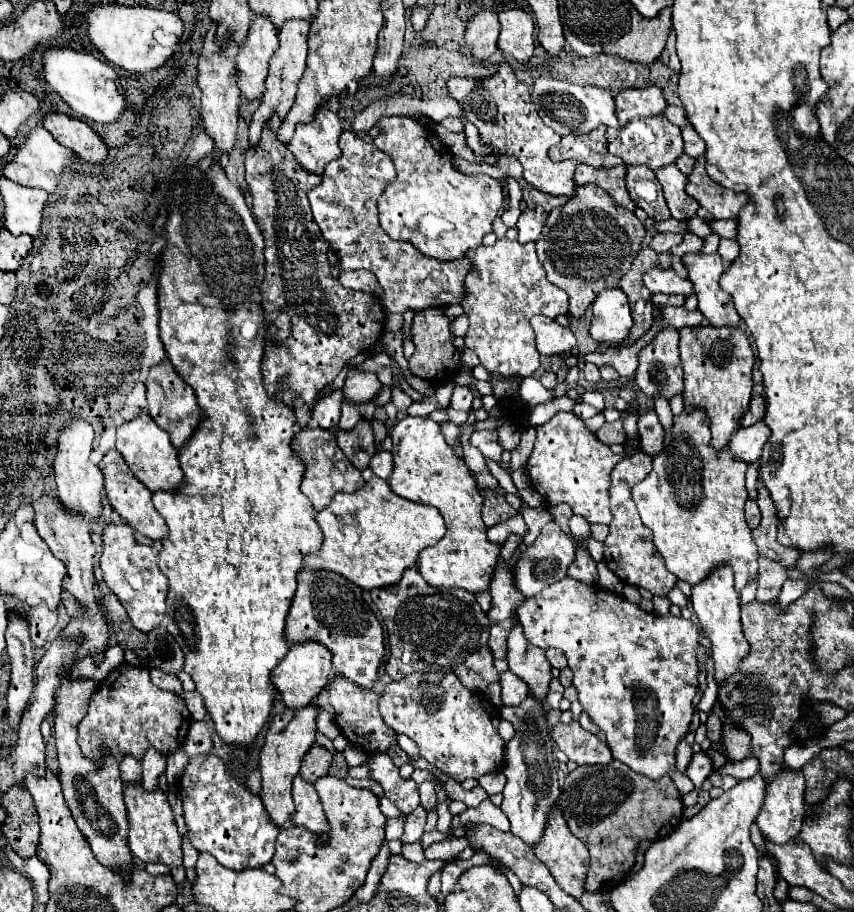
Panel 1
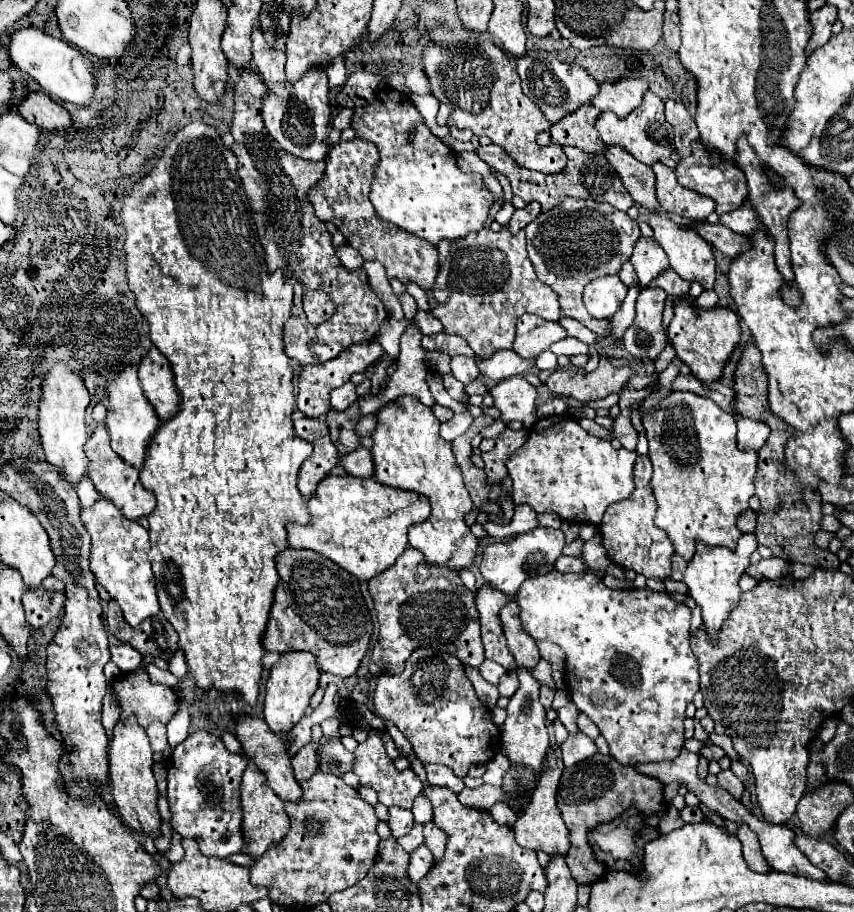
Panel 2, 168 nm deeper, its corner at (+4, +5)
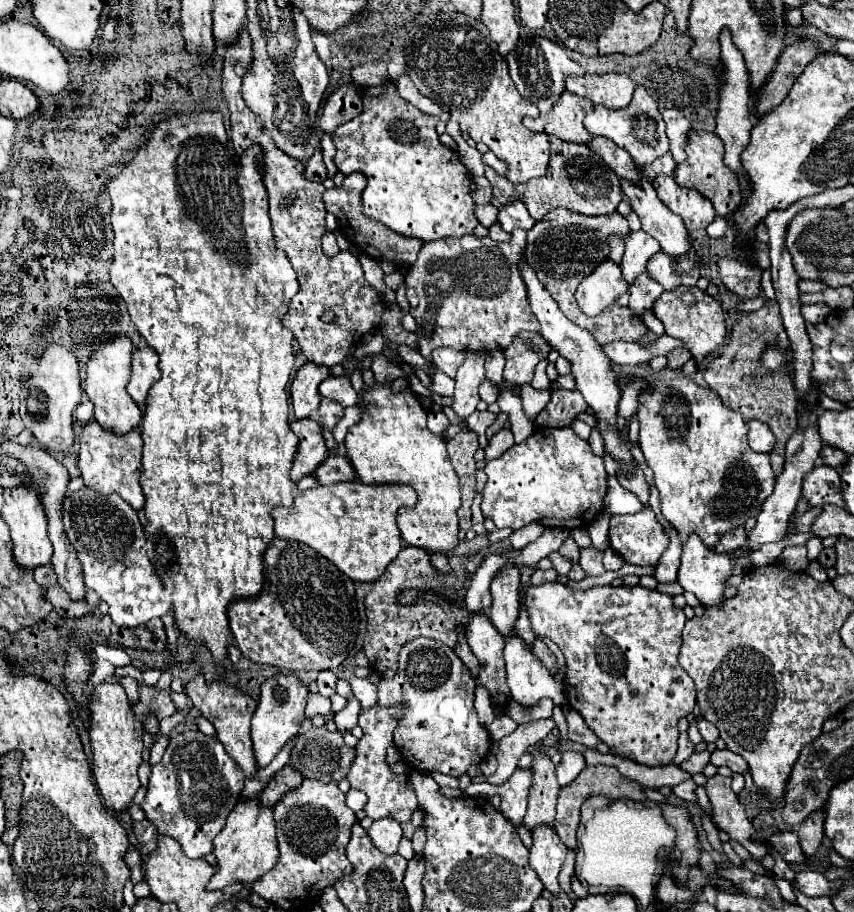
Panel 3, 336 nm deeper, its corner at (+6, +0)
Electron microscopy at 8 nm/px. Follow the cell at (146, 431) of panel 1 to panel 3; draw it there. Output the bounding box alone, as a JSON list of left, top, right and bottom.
[84,337,144,437]

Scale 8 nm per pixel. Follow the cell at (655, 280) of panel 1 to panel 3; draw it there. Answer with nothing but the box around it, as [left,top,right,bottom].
[620,231,660,283]

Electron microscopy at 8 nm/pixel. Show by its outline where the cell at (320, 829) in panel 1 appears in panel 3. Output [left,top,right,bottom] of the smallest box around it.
[186,677,258,777]

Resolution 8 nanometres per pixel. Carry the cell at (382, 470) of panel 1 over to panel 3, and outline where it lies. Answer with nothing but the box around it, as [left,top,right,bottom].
[316,455,354,485]

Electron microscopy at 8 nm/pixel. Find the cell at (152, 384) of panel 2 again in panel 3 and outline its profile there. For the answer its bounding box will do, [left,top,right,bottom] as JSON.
[128,349,158,409]

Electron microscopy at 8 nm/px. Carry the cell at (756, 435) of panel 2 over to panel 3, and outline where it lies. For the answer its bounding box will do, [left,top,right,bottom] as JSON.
[748,419,776,453]

